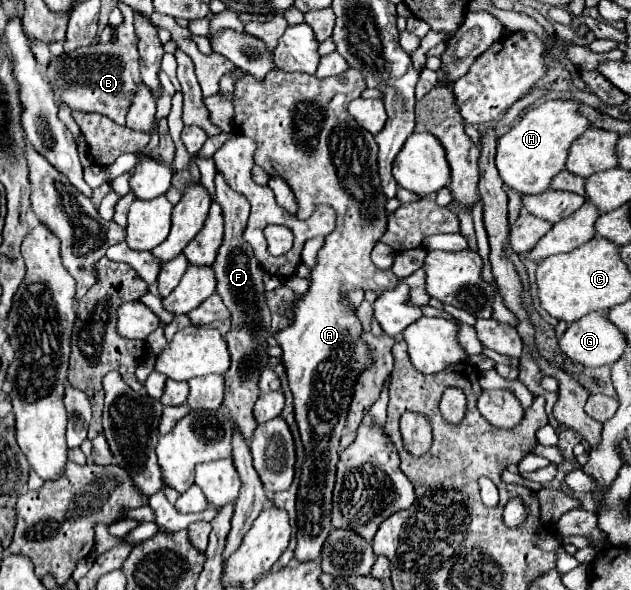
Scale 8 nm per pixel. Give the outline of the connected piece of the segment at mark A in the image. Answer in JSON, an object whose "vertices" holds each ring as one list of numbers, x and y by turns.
{"vertices":[[278,68,270,70,264,80,254,78,252,74,244,74,234,82,234,126,240,134,246,134,258,142,254,162,266,170,272,178,284,178,292,188,298,200,298,218,306,220,320,204,328,204,336,210,336,230,326,236,326,244,320,250,318,264,310,272,310,288,298,300,298,312,290,328,284,328,276,334,278,344,282,346,282,362,286,366,288,384,294,394,294,410,298,428,302,434,302,442,306,448,306,462,302,466,300,488,298,488,298,546,296,558,302,560,318,560,322,552,322,544,330,532,330,504,332,504,332,488,336,478,336,462,338,462,338,440,346,426,348,404,352,402,352,388,362,370,372,364,372,354,368,344,364,344,362,322,356,316,356,308,348,302,348,292,354,288,370,288,376,292,386,292,396,288,400,282,394,272,378,272,378,268,370,260,370,252,376,242,386,232,386,202,384,192,380,188,380,176,376,168,378,144,374,136,360,128,352,116,348,116,348,104,366,90,364,78,356,68,348,68,344,74,330,78,316,78,304,72,280,72]]}

